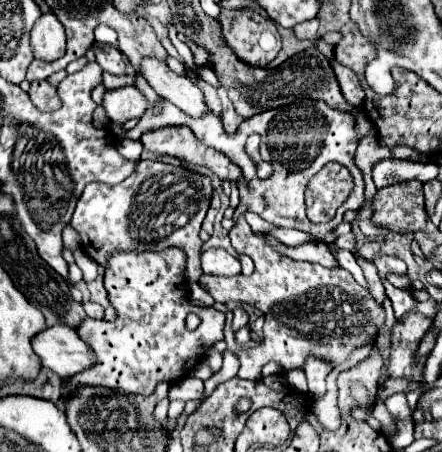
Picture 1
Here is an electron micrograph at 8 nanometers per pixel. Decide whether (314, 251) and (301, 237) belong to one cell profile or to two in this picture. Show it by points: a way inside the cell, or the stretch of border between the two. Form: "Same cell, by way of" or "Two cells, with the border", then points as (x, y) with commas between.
Two cells, with the border (264, 234), (275, 237), (283, 245), (287, 245), (287, 247), (300, 247), (304, 243), (316, 241)

